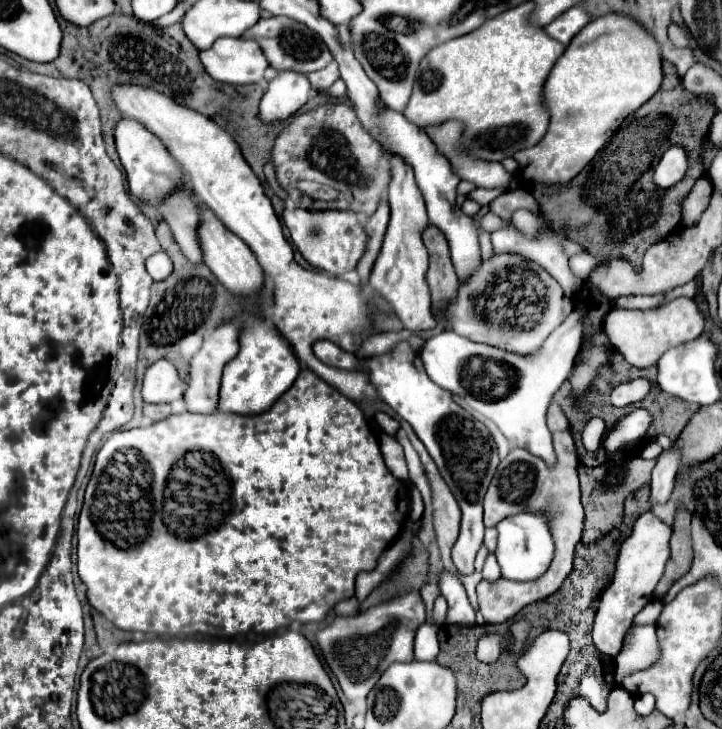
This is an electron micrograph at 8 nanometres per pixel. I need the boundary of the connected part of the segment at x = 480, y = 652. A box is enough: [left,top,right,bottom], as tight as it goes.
[477,634,505,664]

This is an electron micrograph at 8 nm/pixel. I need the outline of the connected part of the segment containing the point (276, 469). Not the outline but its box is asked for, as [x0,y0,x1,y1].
[77,370,403,636]

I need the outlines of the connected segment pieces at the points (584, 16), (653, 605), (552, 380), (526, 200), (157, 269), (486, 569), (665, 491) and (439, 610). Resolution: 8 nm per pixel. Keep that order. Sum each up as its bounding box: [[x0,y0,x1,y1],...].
[[543,6,591,44],[631,600,663,628],[421,310,583,466],[489,190,539,220],[147,252,173,282],[483,554,501,580],[649,450,679,506],[433,596,447,626]]

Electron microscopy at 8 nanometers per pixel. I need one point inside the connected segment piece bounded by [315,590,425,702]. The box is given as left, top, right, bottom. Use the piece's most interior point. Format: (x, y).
(358, 649)

